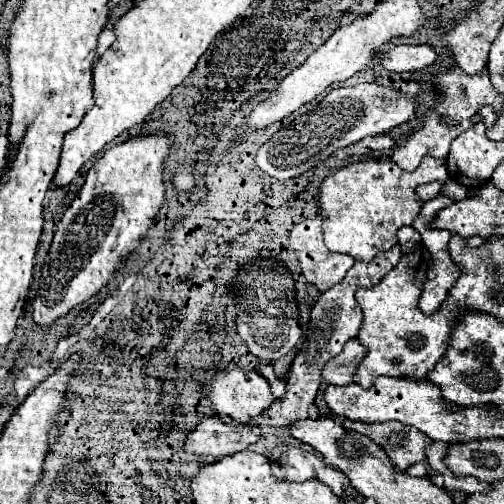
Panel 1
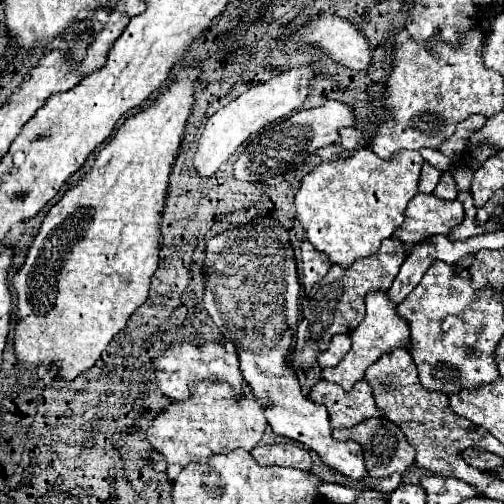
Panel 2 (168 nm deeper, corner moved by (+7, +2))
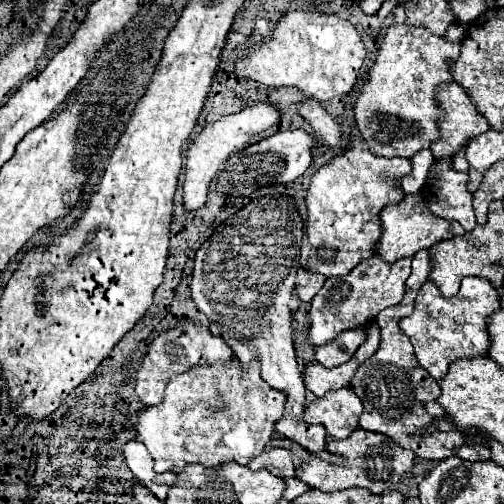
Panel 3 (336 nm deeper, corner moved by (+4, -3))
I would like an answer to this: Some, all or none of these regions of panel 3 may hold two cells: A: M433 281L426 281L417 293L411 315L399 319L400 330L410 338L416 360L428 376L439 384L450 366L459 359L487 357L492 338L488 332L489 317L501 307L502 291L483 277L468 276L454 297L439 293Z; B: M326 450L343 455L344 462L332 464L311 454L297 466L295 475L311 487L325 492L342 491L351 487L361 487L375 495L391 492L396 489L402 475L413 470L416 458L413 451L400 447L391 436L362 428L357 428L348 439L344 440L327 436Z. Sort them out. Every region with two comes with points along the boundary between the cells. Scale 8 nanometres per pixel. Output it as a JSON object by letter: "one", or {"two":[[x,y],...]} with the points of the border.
{"A":"one","B":"one"}

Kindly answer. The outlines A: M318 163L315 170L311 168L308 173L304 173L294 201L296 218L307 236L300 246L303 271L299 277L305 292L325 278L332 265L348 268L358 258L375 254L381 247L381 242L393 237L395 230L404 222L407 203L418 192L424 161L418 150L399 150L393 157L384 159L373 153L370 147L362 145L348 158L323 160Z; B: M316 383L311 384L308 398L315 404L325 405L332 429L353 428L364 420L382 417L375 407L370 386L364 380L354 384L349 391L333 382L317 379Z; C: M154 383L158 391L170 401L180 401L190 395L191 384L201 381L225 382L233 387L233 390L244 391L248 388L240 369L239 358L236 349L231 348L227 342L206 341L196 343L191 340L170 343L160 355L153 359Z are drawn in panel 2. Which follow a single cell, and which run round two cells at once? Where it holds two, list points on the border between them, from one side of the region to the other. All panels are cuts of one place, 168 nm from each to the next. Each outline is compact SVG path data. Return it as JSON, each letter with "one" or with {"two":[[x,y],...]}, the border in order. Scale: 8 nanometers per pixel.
{"A":{"two":[[305,239],[321,251],[332,264]]},"B":"one","C":"one"}

